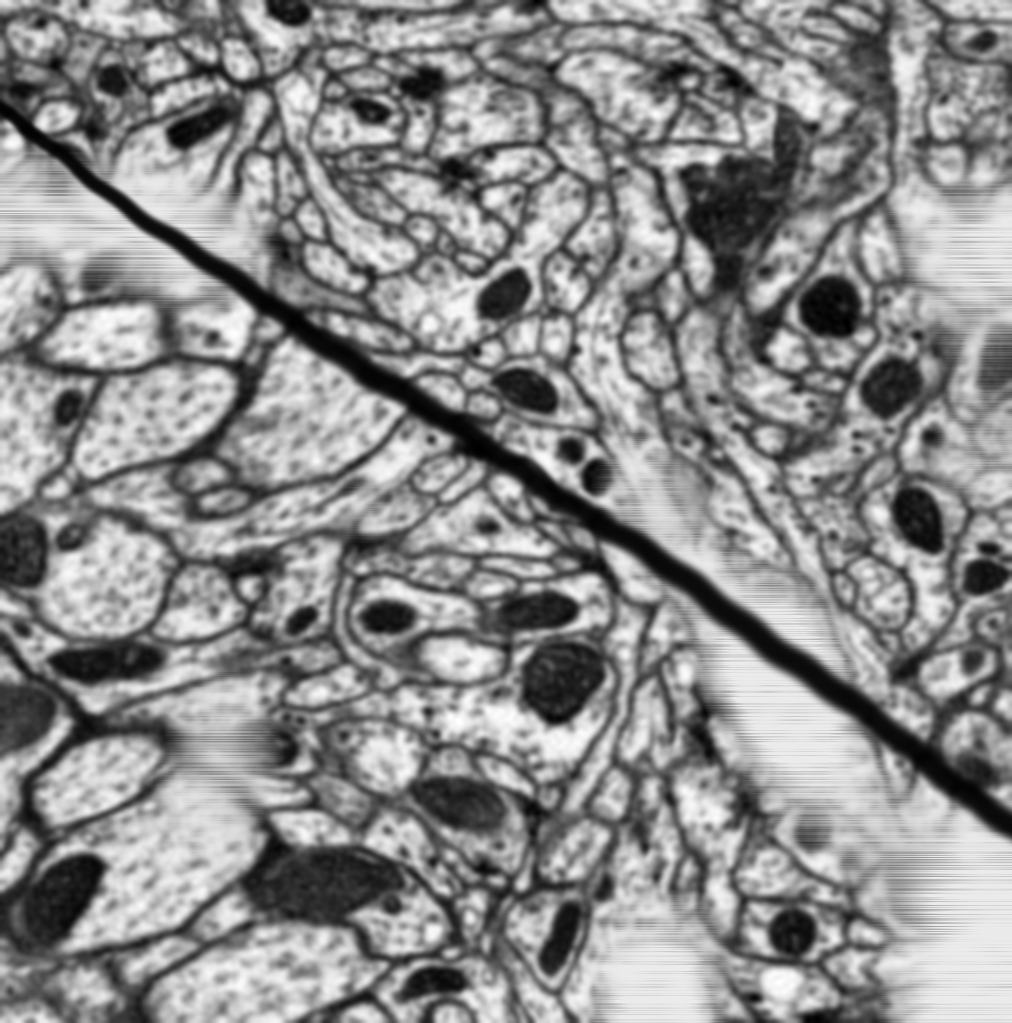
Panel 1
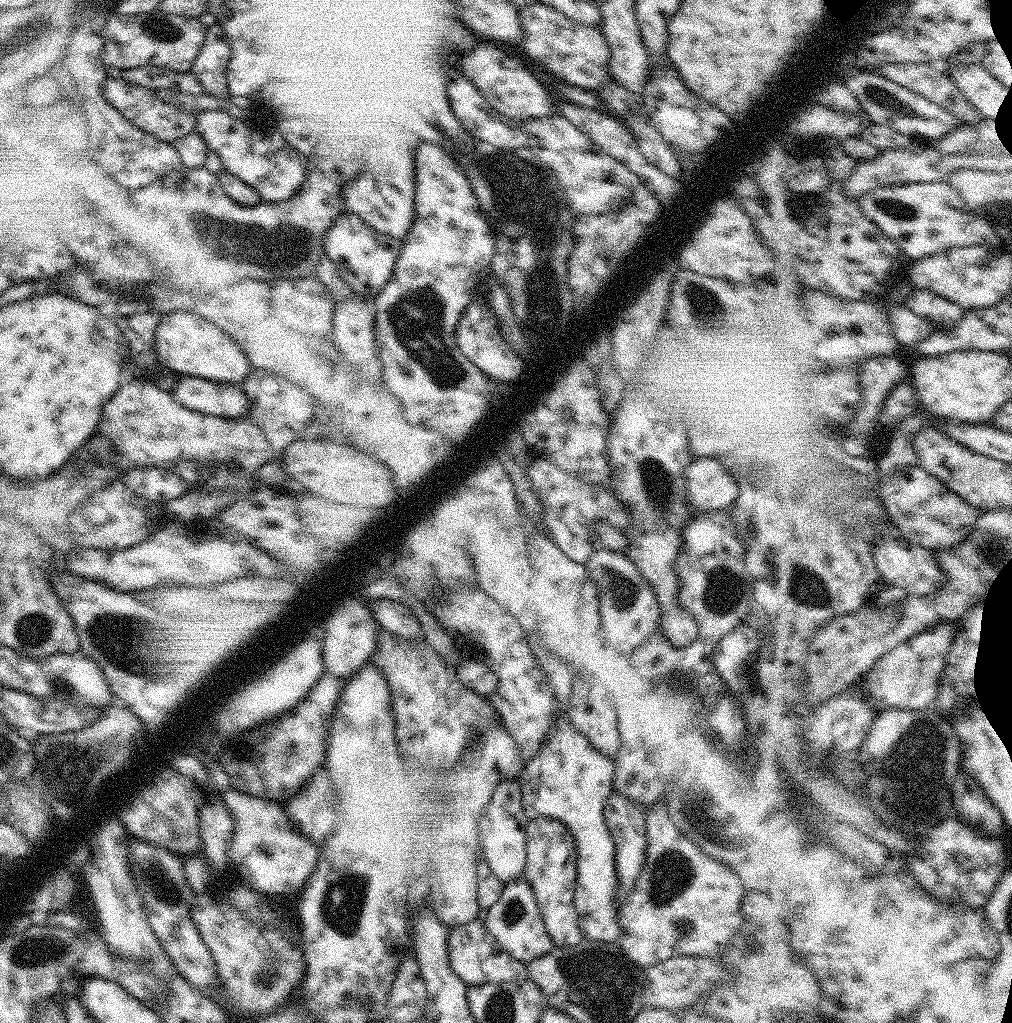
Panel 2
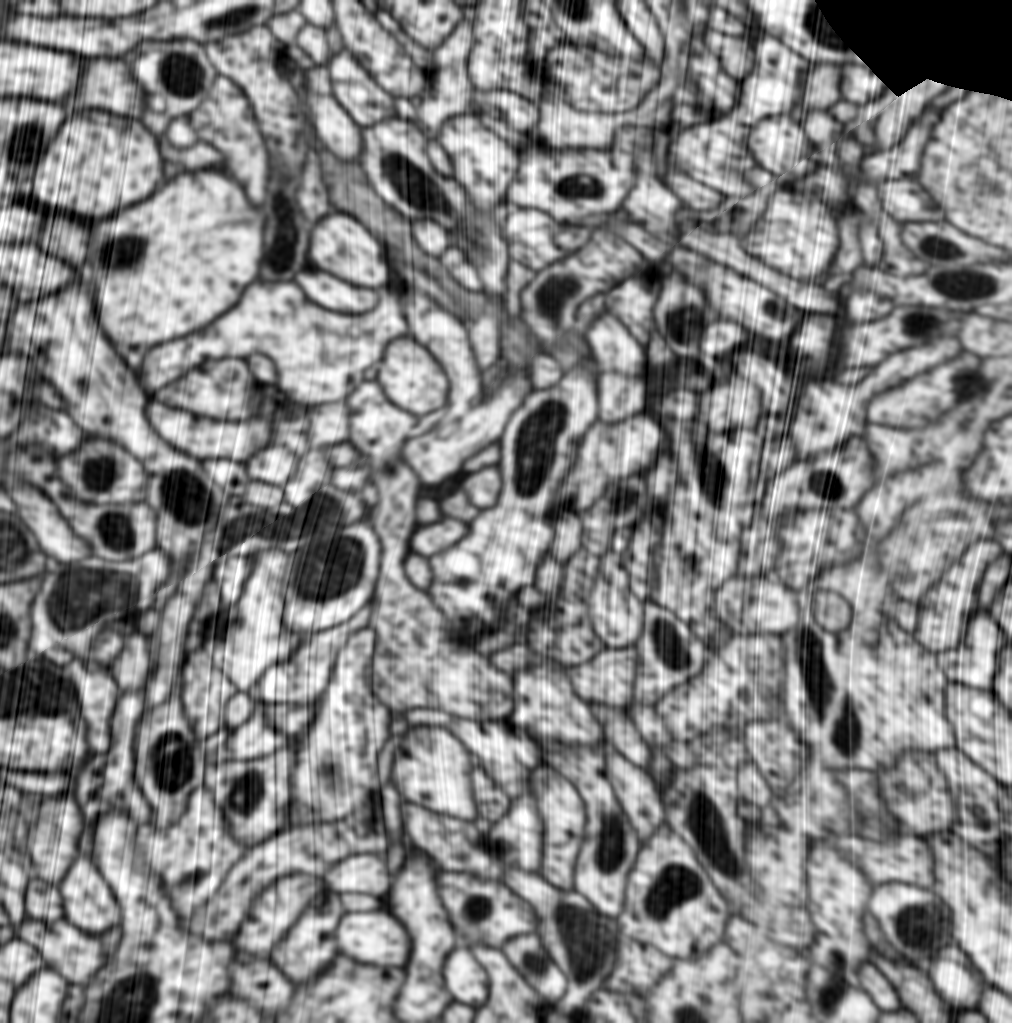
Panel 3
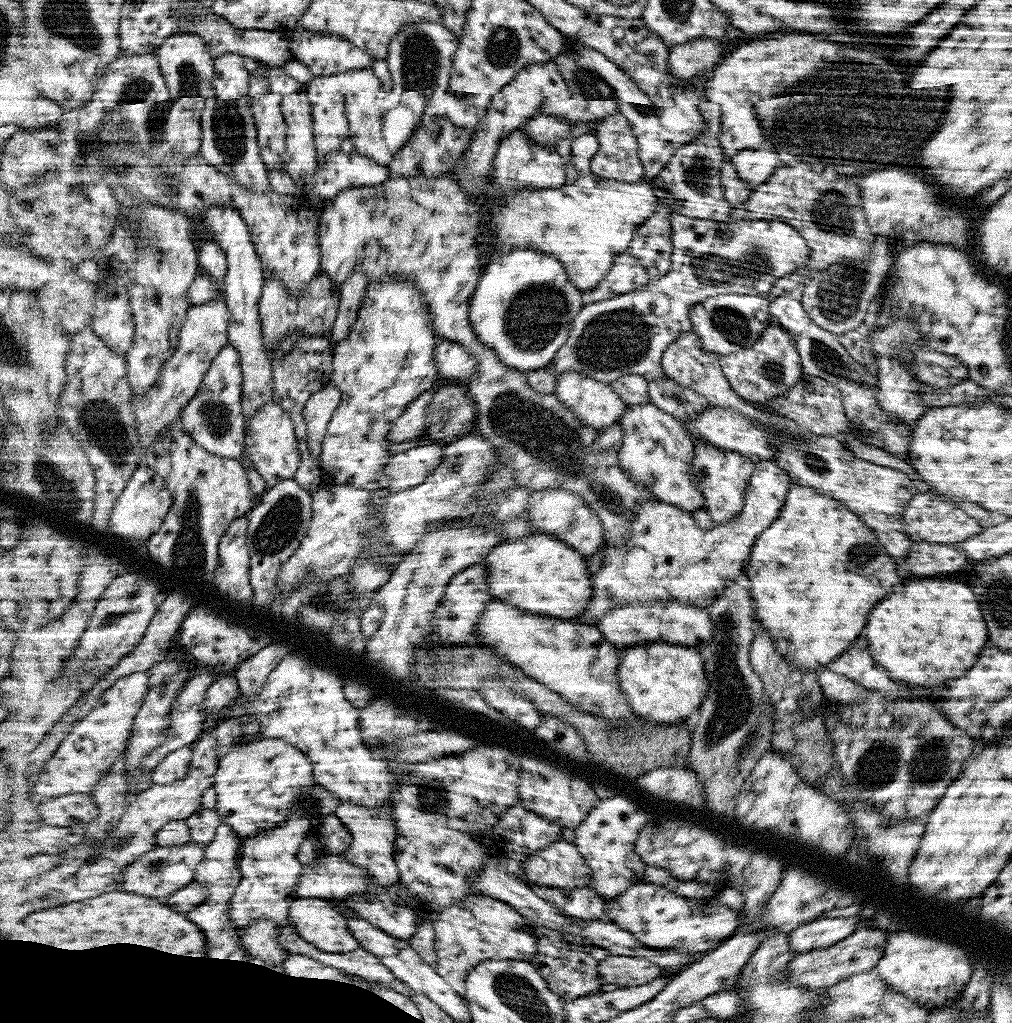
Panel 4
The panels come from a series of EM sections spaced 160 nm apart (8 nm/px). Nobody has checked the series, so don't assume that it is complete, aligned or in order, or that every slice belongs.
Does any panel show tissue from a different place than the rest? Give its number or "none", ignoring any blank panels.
none

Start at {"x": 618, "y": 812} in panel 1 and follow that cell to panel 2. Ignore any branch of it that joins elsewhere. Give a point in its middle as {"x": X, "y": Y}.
{"x": 313, "y": 813}

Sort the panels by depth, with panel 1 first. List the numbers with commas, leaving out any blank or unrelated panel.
1, 2, 3, 4

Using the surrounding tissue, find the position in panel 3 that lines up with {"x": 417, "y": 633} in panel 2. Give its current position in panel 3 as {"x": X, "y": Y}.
{"x": 435, "y": 600}

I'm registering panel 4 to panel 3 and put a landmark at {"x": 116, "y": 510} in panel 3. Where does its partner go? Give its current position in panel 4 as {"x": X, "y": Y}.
{"x": 741, "y": 349}

